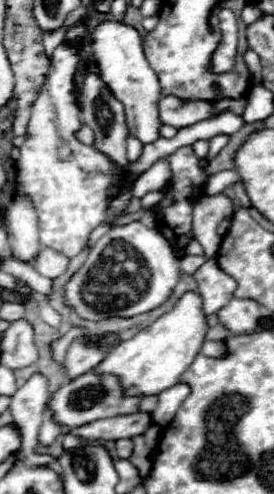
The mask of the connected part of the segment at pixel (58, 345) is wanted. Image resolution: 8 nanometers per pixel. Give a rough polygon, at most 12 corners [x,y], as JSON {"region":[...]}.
{"region":[[71,329],[61,339],[51,341],[51,357],[63,365],[67,347],[81,335],[81,329]]}

